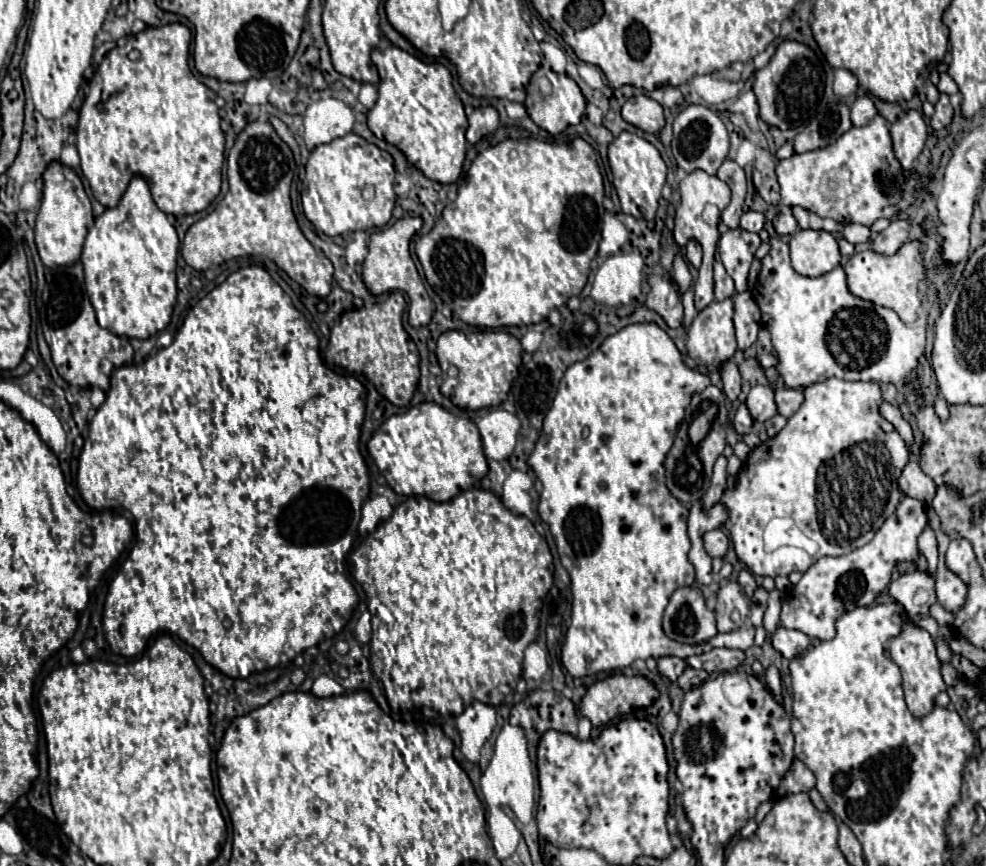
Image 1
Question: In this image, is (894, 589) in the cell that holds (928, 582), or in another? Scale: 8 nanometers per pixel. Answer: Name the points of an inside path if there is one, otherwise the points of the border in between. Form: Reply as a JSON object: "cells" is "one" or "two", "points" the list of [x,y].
{"cells":"one","points":[[911,585]]}

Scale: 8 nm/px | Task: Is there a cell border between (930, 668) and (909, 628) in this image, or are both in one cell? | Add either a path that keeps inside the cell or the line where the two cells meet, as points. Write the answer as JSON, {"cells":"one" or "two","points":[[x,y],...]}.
{"cells":"one","points":[[924,646]]}

